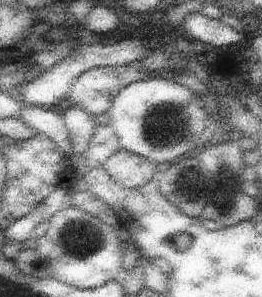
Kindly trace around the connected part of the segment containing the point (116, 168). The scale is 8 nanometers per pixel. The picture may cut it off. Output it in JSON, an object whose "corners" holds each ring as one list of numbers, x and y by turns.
{"corners":[[122,147,103,166,114,181,131,190,143,188,152,178,159,176,155,163]]}

